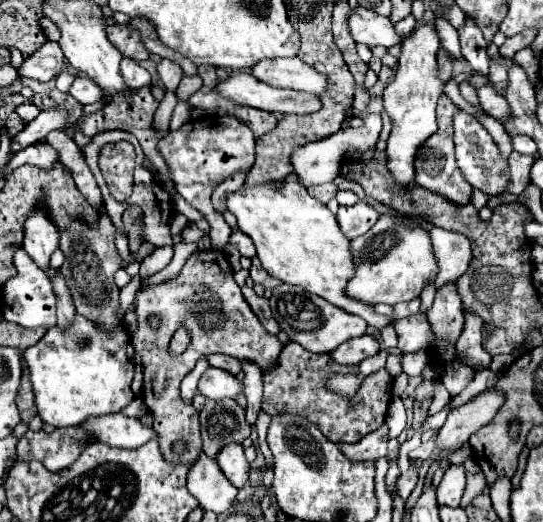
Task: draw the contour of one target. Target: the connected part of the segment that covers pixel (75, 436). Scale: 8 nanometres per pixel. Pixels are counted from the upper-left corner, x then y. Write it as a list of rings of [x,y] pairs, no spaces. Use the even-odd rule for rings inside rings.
[[[65,427],[65,429],[55,429],[53,433],[45,433],[45,431],[27,431],[19,443],[17,443],[17,459],[21,461],[41,461],[49,471],[61,471],[65,467],[69,467],[69,463],[73,463],[77,459],[77,455],[83,449],[83,443],[93,441],[93,437],[89,433],[81,433],[79,427]]]

